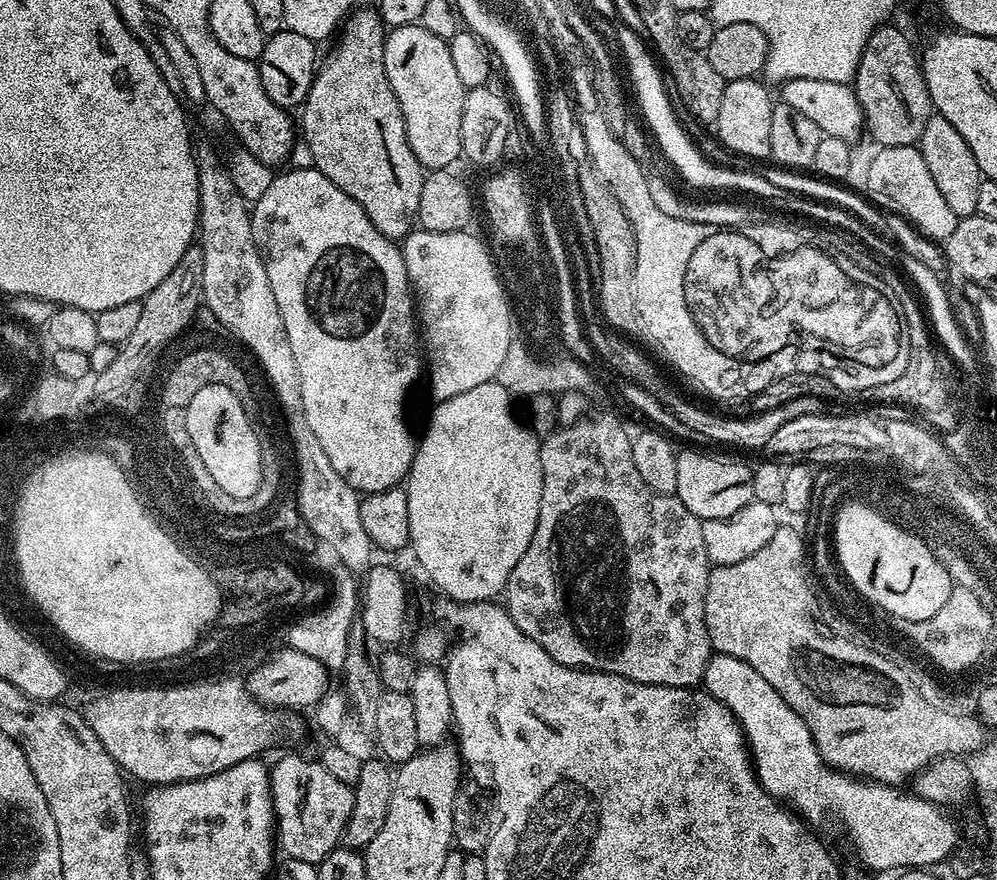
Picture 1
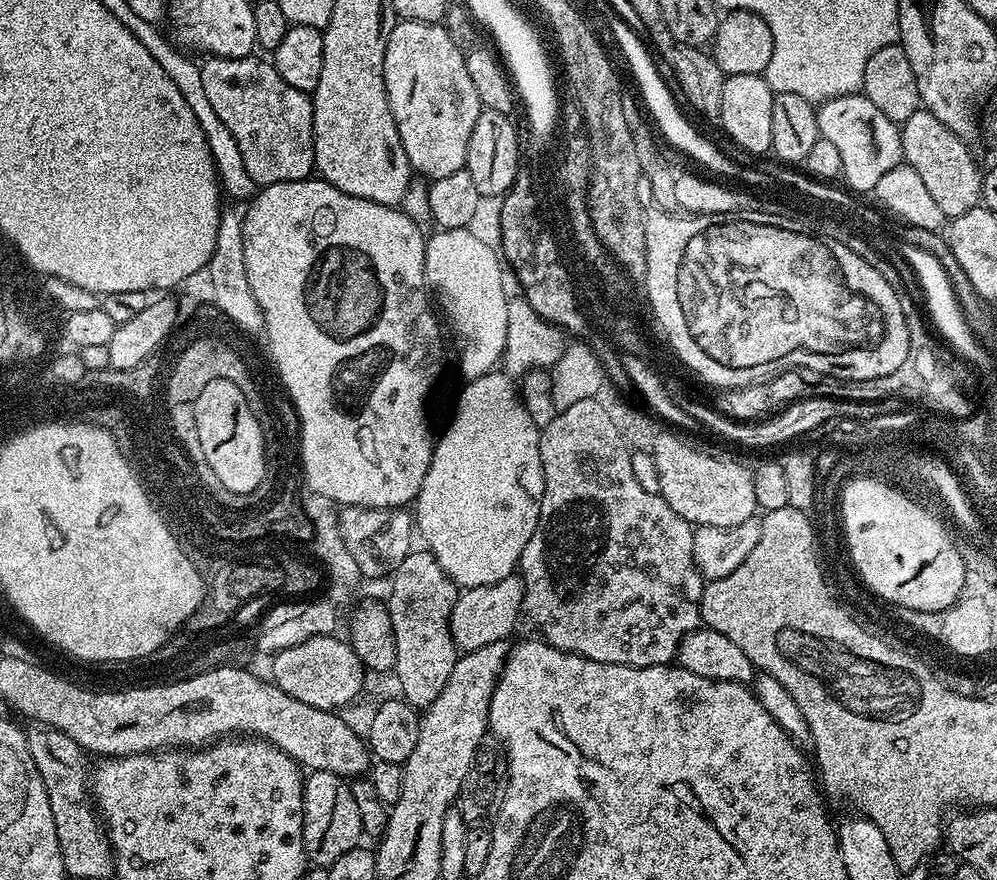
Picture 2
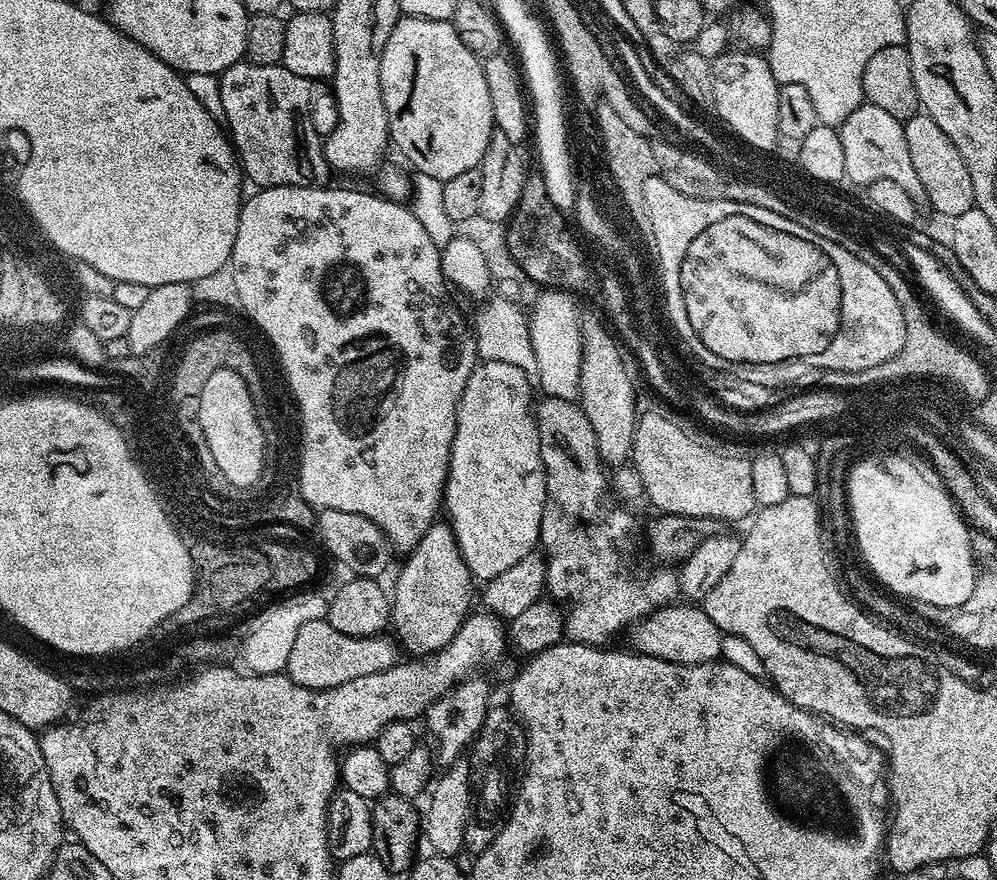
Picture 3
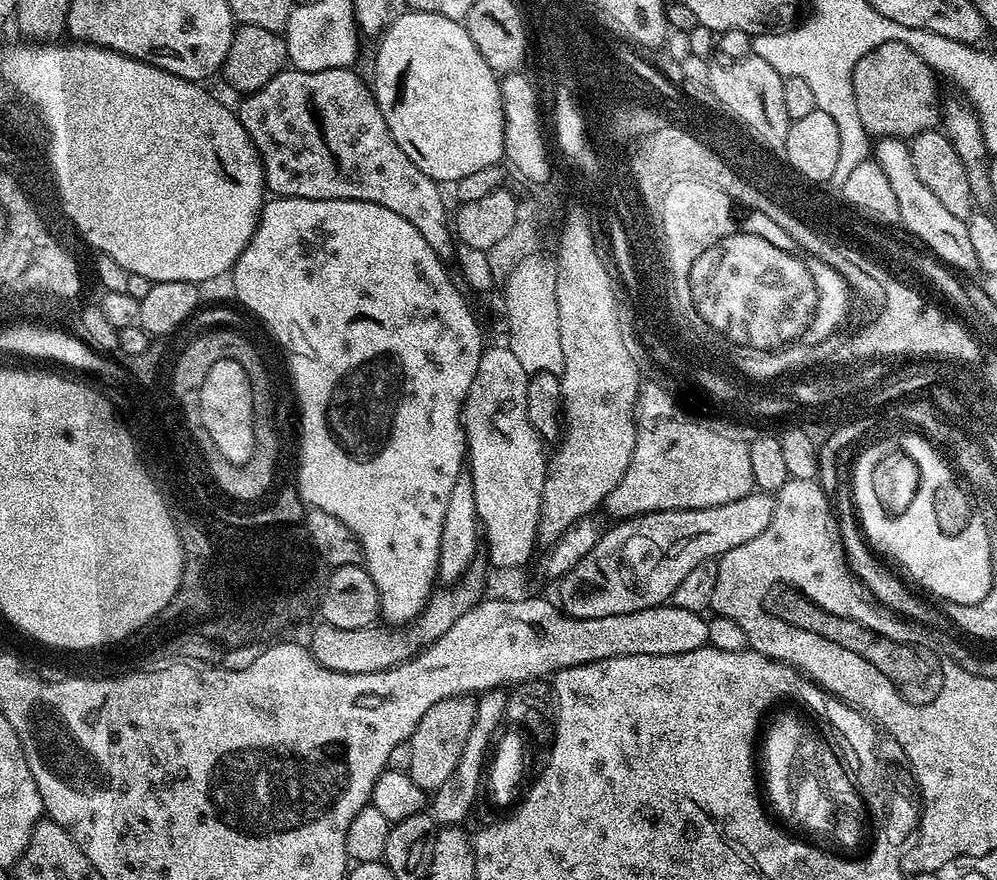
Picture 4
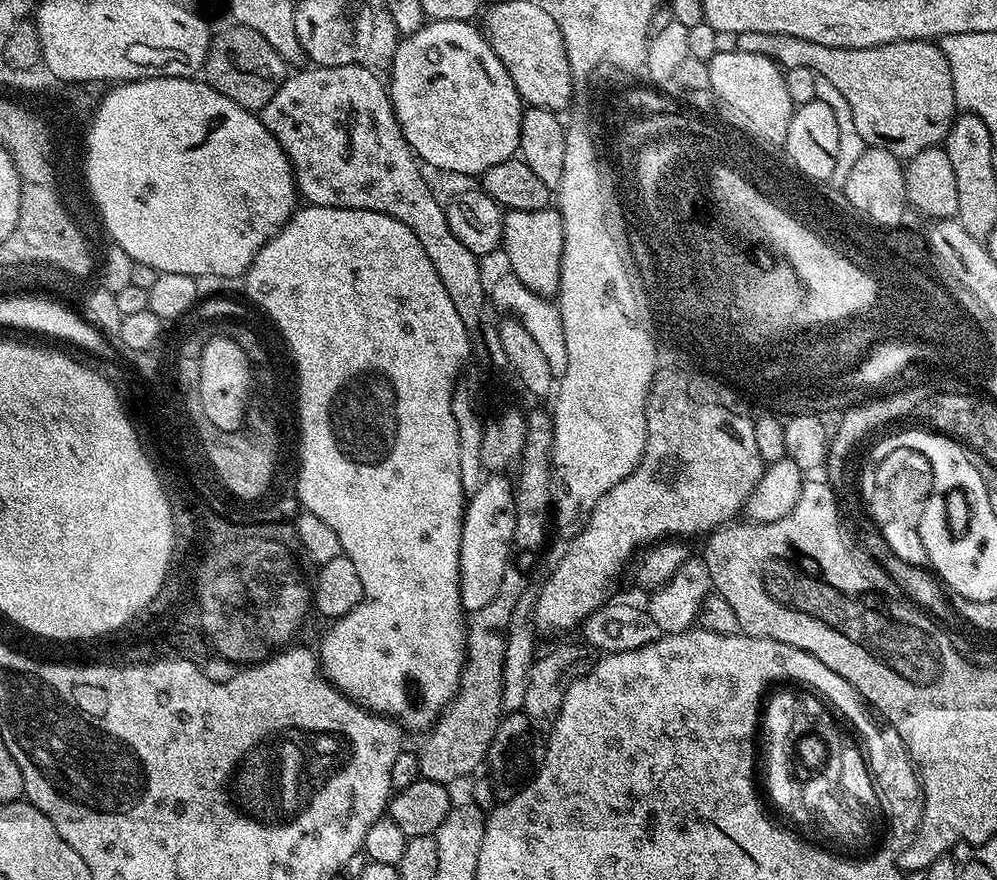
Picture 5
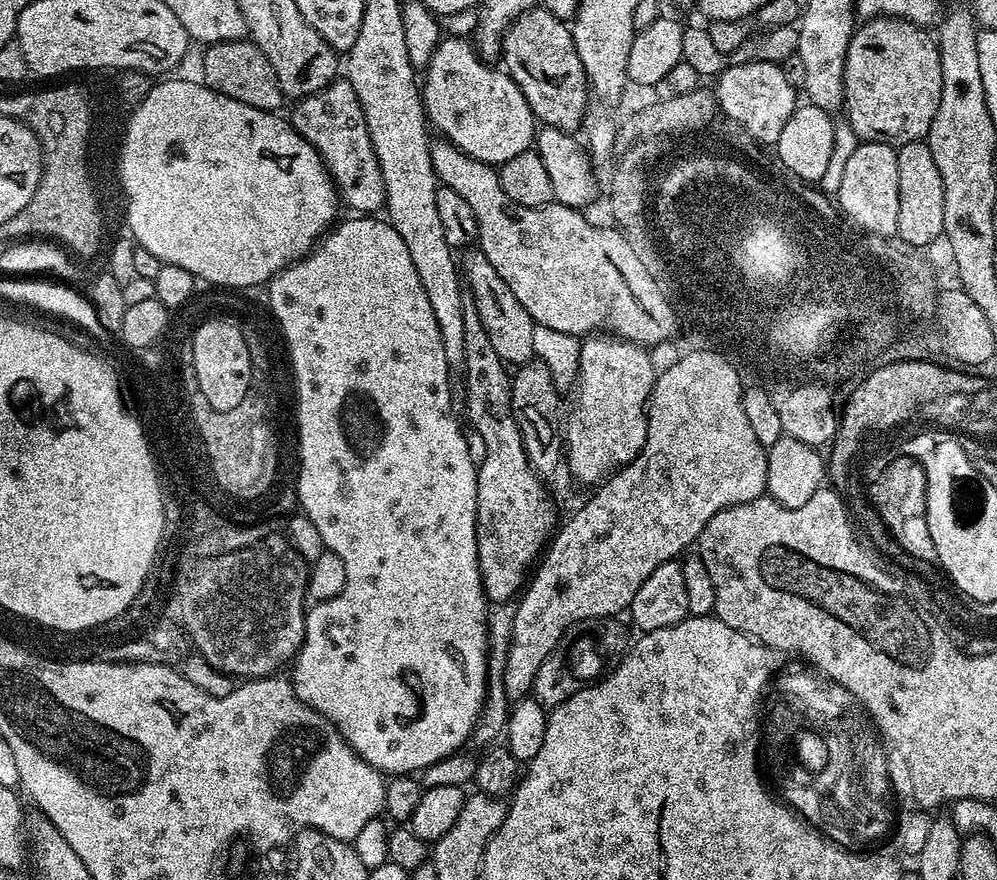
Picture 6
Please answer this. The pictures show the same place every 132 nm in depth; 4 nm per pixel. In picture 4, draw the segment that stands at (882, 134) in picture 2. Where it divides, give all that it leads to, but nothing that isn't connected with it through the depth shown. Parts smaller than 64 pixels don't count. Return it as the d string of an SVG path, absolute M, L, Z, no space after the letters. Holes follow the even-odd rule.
M886 136L877 139L874 144L874 159L878 166L890 178L890 186L894 189L894 198L898 198L898 214L900 224L915 237L925 249L943 265L957 273L980 272L978 258L974 258L974 250L970 243L968 221L950 214L946 206L936 197L920 179L914 170L914 162L910 158L910 144L907 139L898 136Z

